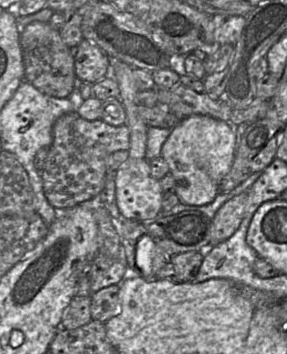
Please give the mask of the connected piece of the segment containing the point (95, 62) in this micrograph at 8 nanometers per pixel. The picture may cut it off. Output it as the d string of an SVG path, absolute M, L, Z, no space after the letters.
M83 39L74 49L73 56L78 83L94 84L110 74L110 58L91 41Z

